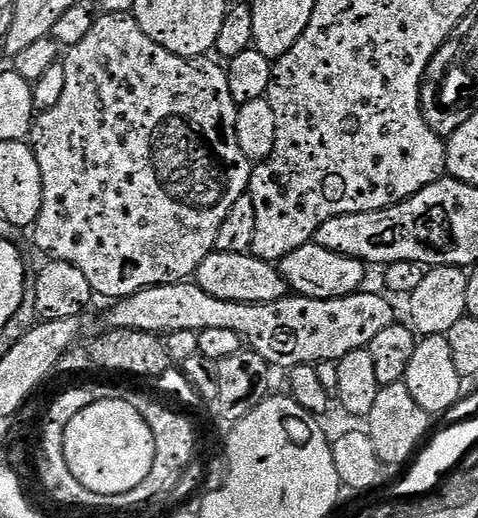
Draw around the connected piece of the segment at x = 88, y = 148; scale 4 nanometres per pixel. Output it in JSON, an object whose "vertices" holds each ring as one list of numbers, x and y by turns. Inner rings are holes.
{"vertices":[[133,16,101,17,75,45,65,50,60,61,62,69,62,90,58,93,58,102,51,109,37,114,30,129,28,144,36,155,42,180,42,206,40,215,34,221,34,245,47,258,67,261,84,273,91,290,102,297,121,299,130,297,136,291,153,285,174,285,178,281,193,278,200,263,208,254,215,252,216,237,213,232,206,233,206,216,222,201,222,169,218,166,218,157,212,146,206,142,206,133,202,125,210,125,218,117,218,77,210,69,201,69,193,60,176,55,160,43,153,41,134,20]]}

